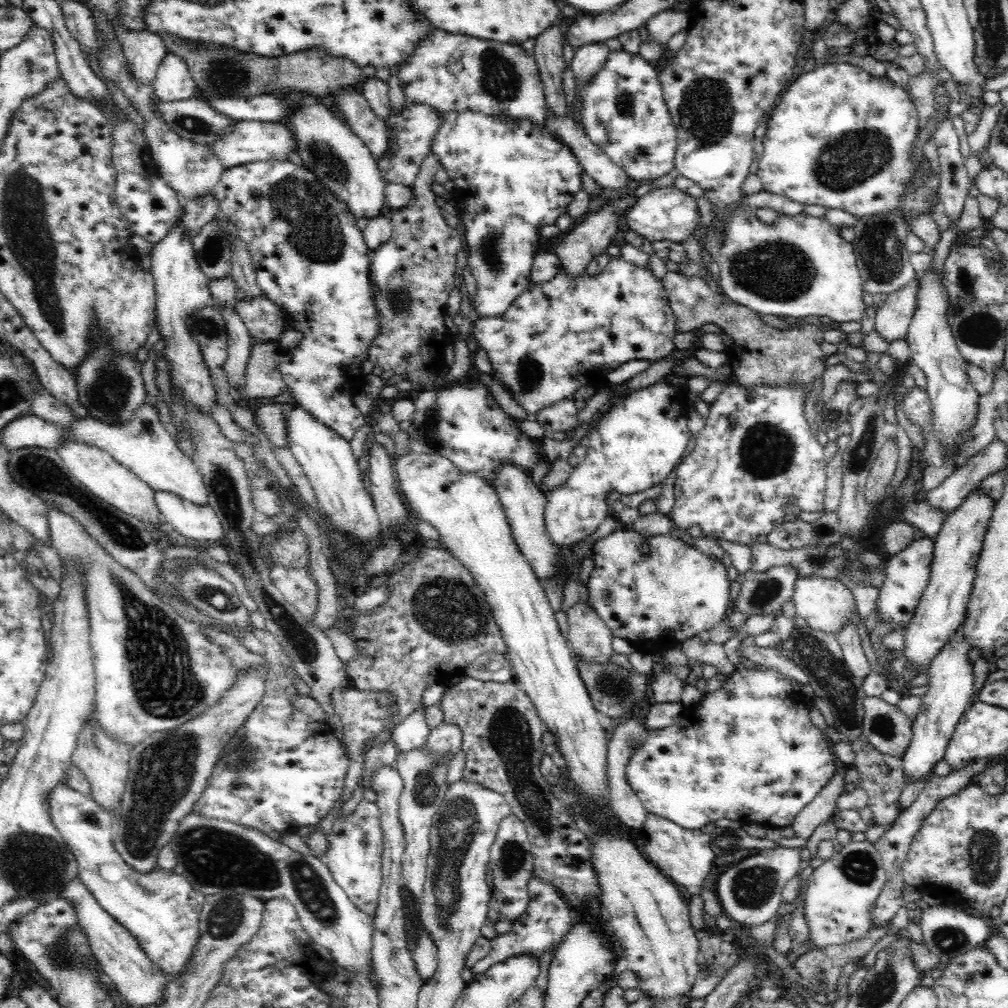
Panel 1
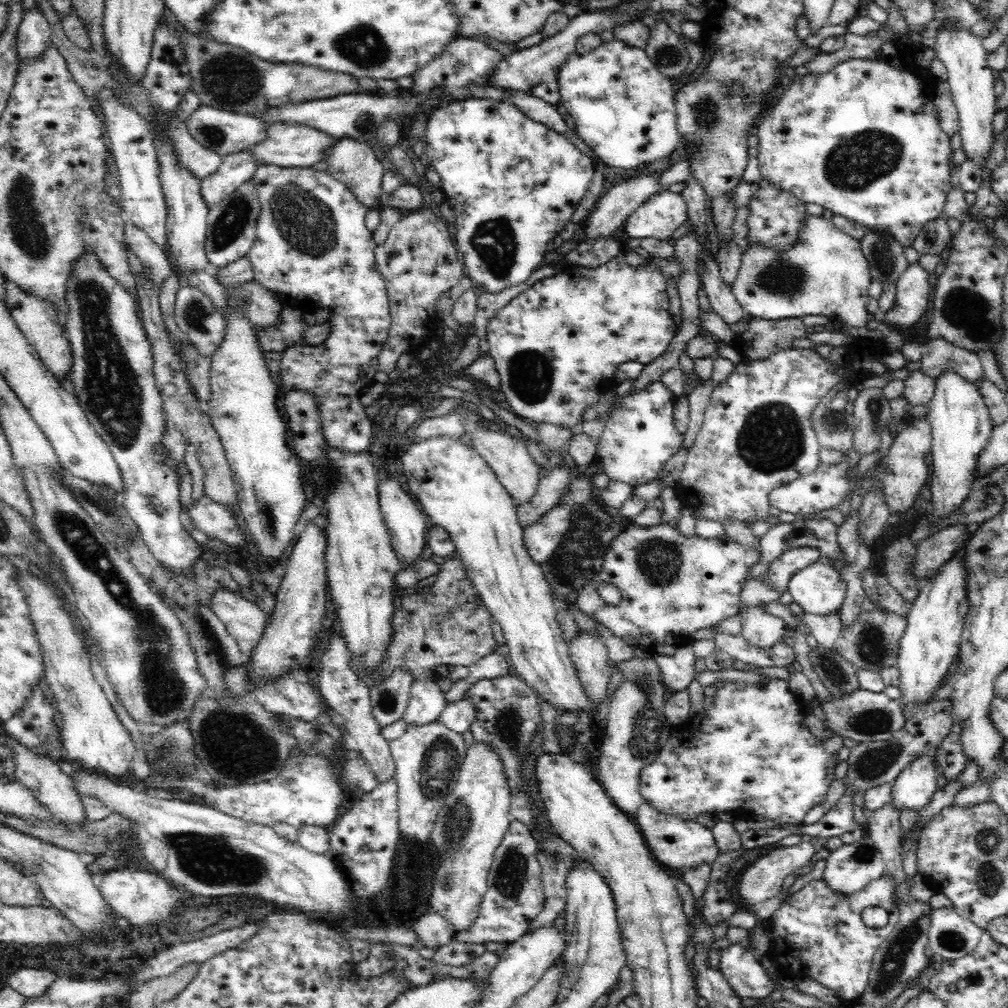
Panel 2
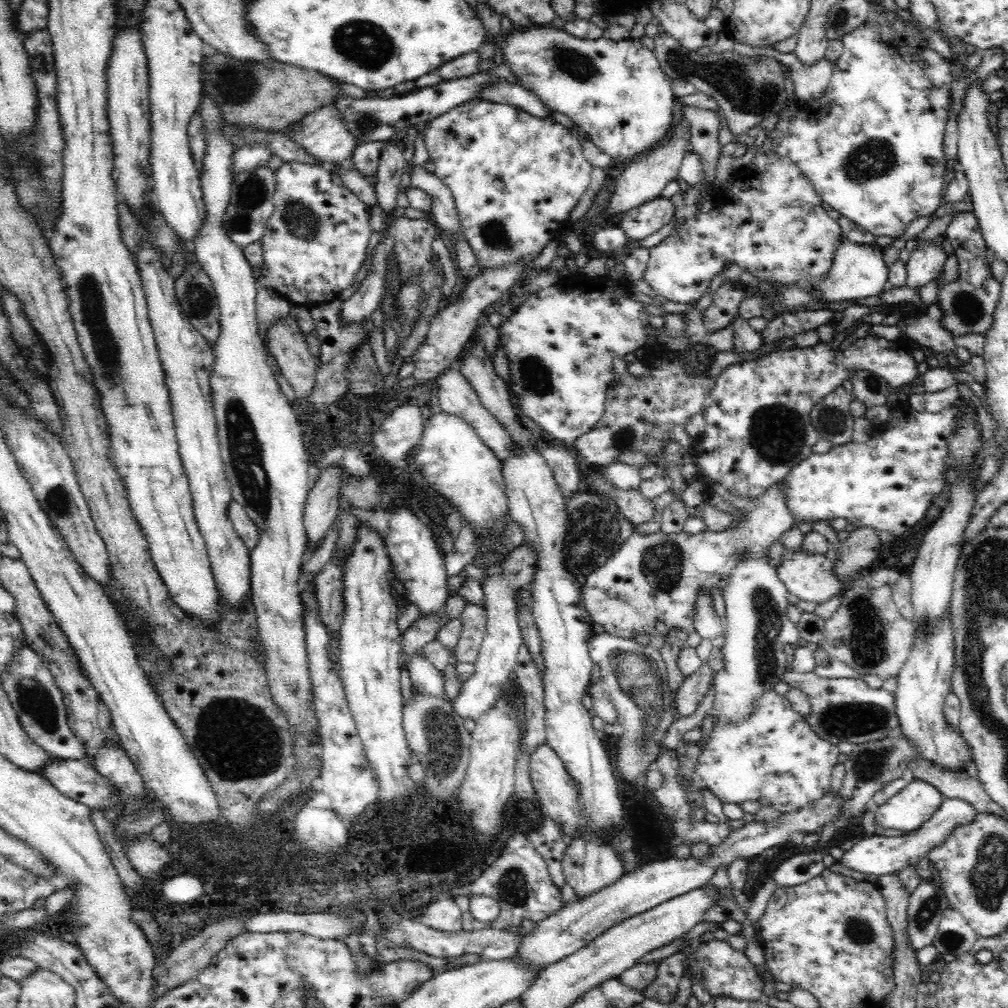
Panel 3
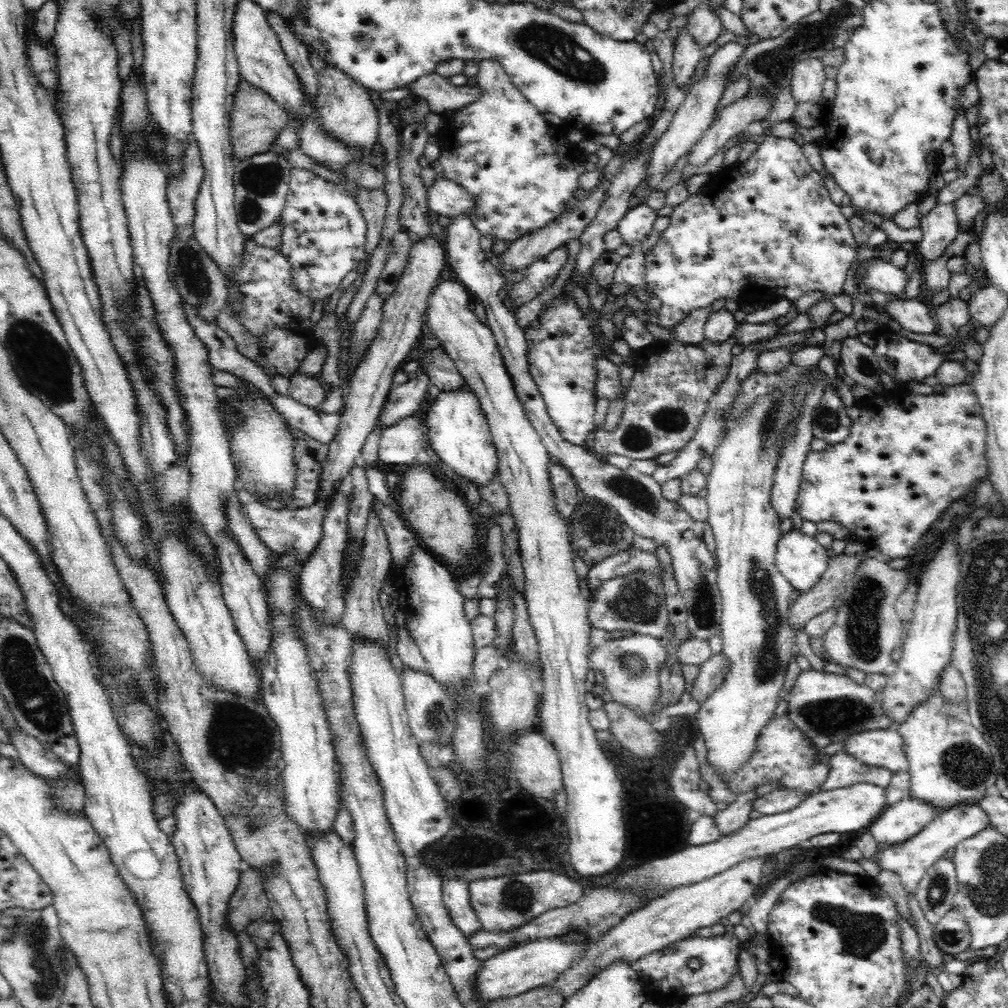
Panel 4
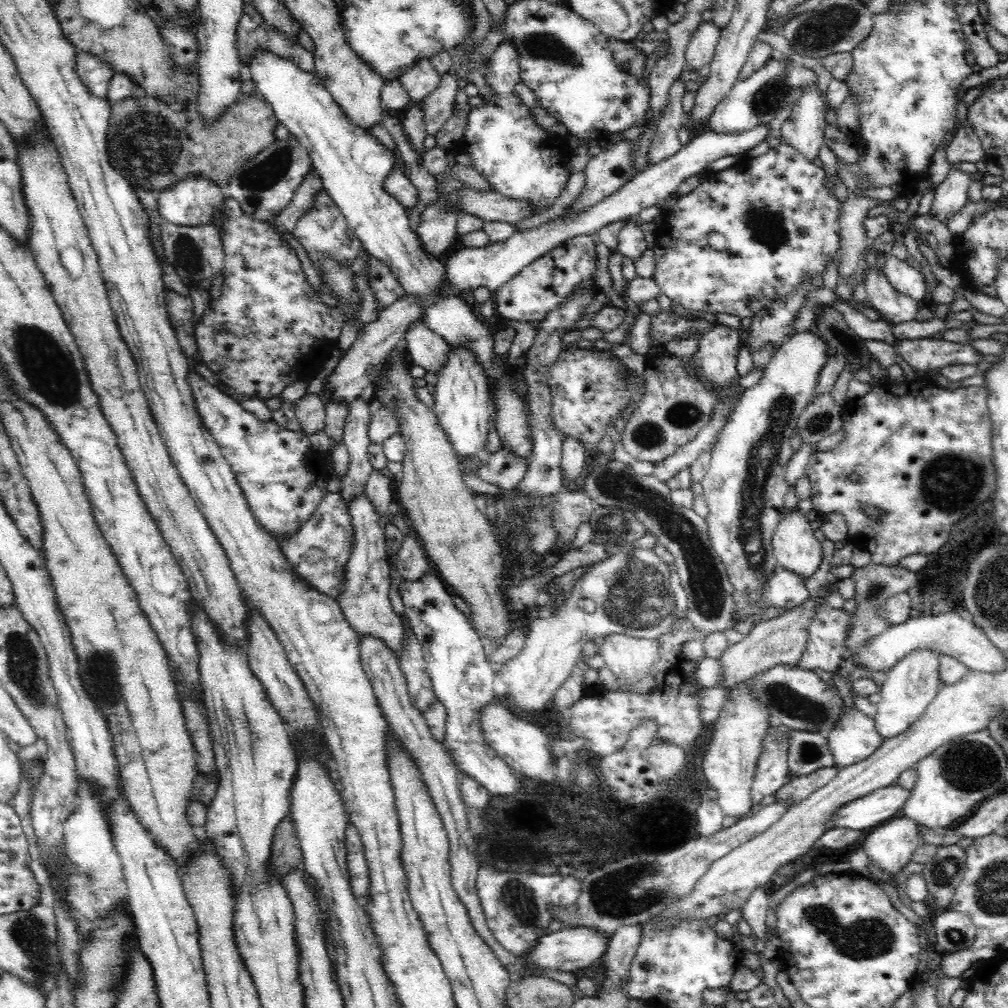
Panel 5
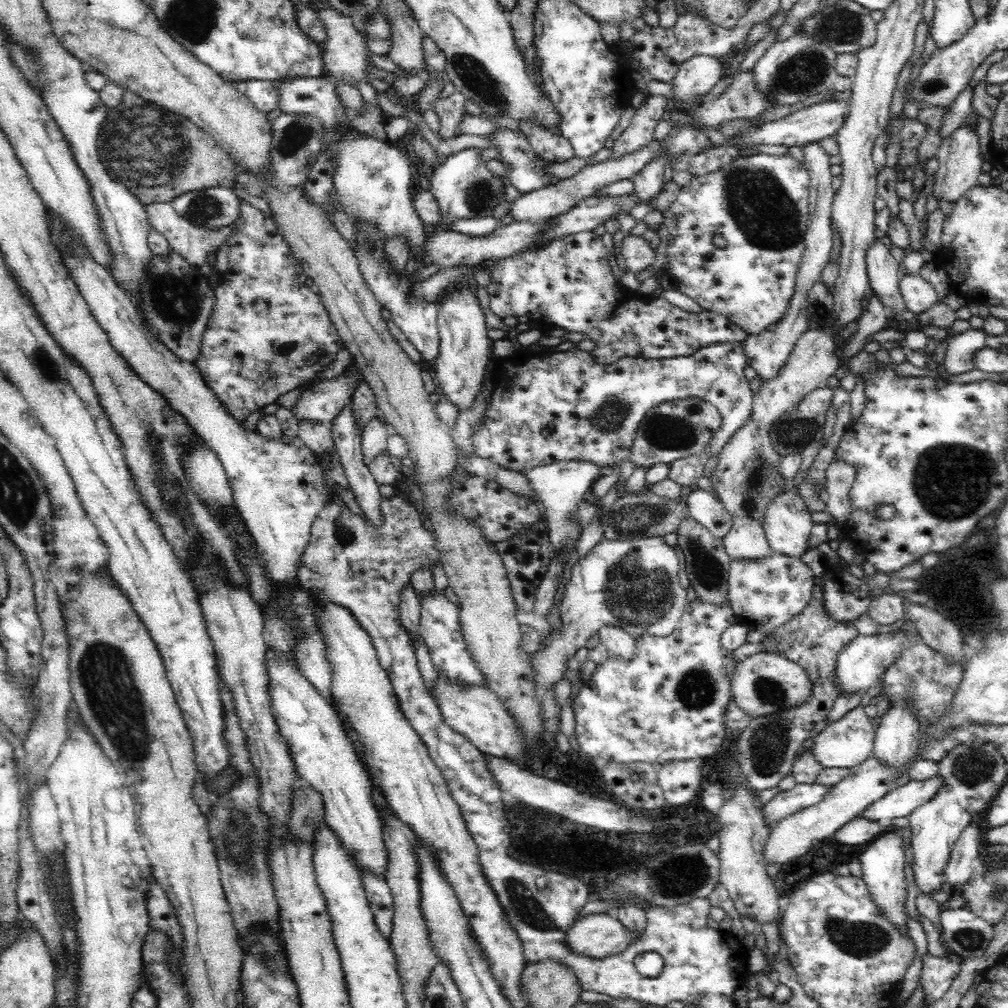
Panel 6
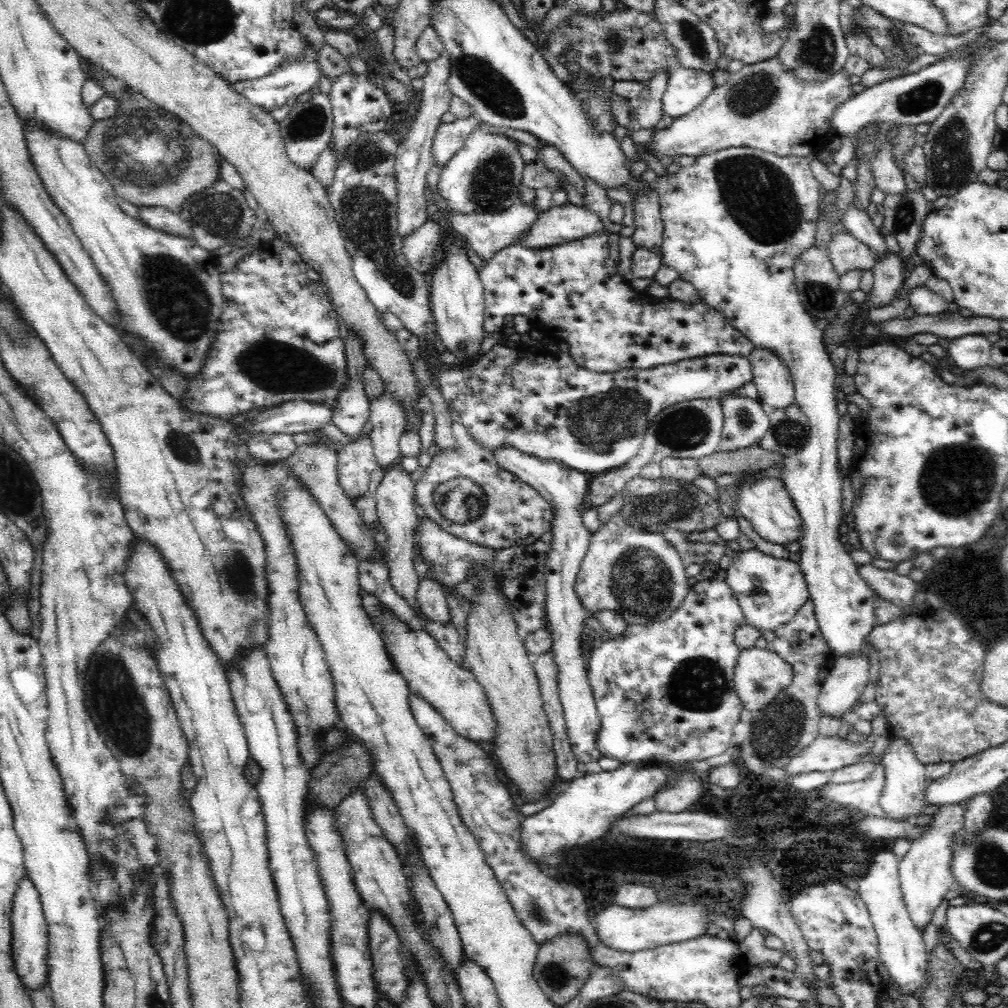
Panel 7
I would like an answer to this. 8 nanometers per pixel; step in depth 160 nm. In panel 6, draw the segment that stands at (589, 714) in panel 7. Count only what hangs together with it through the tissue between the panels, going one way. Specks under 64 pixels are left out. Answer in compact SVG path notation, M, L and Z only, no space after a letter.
M562 460L525 472L543 508L543 518L549 529L549 541L553 550L569 548L570 553L574 552L574 544L583 528L570 521L570 514L576 510L580 498L587 498L593 483L602 472L604 471L600 466L587 460Z

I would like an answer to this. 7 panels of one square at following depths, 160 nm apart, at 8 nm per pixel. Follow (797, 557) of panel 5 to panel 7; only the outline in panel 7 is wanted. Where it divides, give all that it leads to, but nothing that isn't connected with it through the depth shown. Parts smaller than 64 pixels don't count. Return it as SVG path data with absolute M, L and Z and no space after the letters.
M763 478L745 484L739 491L737 505L740 516L749 520L764 540L784 547L799 540L803 520L782 480Z

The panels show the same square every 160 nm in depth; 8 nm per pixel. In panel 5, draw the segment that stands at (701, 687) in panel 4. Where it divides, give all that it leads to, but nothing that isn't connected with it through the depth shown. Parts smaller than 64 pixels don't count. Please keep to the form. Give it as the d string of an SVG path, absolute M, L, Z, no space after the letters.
M836 577L828 580L825 585L825 594L822 597L814 597L814 594L809 594L809 598L806 598L799 606L782 613L777 618L756 624L741 642L730 645L727 650L724 650L716 658L720 664L721 673L719 680L713 687L730 689L735 684L760 675L776 665L798 667L802 656L804 656L808 640L808 629L812 628L814 616L816 616L818 608L822 606L822 602L827 602L833 588L838 588L837 584L840 582L842 582L842 579L836 579Z

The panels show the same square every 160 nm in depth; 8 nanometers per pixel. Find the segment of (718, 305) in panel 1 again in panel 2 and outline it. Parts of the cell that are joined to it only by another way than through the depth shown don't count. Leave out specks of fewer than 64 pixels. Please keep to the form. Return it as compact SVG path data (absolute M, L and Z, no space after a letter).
M748 316L746 320L748 328L735 334L731 344L746 363L767 359L777 352L796 349L794 340L807 338L809 330L801 318L766 320Z

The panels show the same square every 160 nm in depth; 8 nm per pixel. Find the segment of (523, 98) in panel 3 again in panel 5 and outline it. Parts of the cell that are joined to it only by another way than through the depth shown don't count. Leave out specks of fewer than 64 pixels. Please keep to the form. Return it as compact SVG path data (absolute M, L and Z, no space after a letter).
M423 60L413 64L399 81L407 91L409 99L420 102L436 92L436 88L440 88L441 75L431 61Z

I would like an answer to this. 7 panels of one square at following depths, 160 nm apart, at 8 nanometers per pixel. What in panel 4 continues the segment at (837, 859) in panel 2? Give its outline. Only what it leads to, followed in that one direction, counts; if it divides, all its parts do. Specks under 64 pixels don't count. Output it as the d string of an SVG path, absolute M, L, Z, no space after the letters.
M970 803L957 804L955 807L940 810L934 820L928 822L912 838L900 842L900 844L878 844L878 851L875 854L877 856L873 863L878 866L880 871L890 871L898 874L902 888L907 892L915 892L920 878L941 859L942 854L954 848L958 842L976 834L980 828L988 823L988 815L976 805Z

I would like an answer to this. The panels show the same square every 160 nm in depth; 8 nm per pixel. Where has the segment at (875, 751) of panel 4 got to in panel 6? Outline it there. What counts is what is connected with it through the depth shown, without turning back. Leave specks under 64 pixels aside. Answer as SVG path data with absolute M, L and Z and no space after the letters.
M858 706L842 719L832 722L827 728L813 736L813 755L823 768L855 768L873 754L875 730L873 722Z

